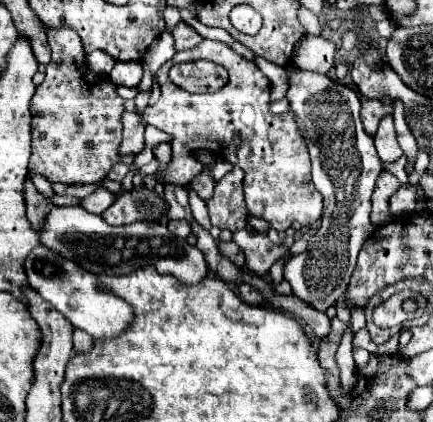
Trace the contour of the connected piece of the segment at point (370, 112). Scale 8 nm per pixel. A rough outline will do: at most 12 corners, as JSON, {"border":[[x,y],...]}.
{"border":[[362,98],[360,117],[366,132],[376,134],[380,118],[392,112],[378,100]]}

